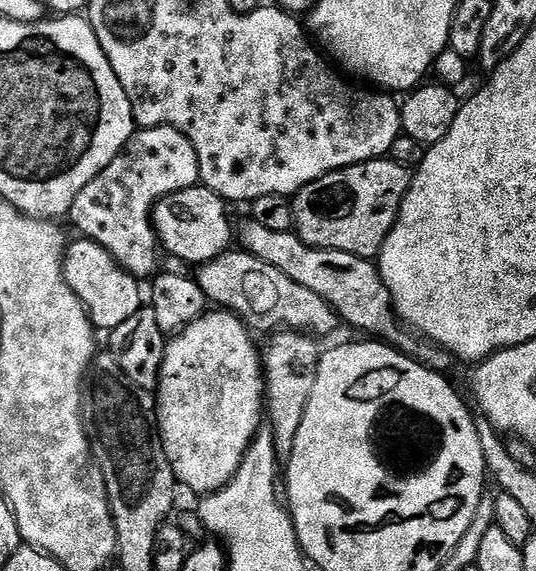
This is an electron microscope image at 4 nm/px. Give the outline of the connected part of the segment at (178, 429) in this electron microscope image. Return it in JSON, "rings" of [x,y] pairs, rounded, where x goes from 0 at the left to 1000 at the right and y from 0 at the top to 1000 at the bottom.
{"rings":[[[390,543],[310,601],[289,688],[293,751],[332,849],[369,862],[369,870],[407,862],[433,844],[461,788],[489,755],[491,723],[498,715],[494,641],[472,594],[474,583],[444,553],[418,543]]]}

